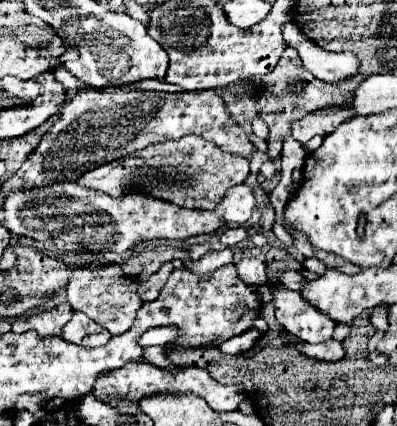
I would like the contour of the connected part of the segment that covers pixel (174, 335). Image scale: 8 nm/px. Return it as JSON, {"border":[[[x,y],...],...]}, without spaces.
{"border":[[[152,328],[148,332],[144,332],[138,340],[139,345],[147,346],[164,346],[167,343],[174,342],[178,339],[178,330],[176,328]]]}

